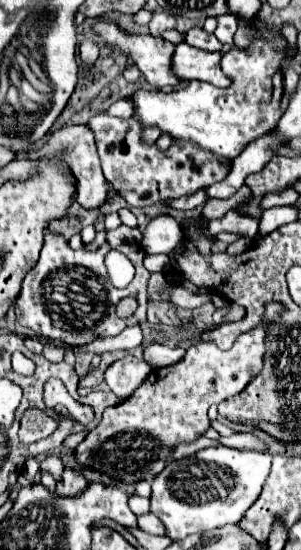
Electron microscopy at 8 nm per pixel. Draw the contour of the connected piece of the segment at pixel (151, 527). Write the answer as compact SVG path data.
M154 514L138 516L138 528L148 532L148 534L164 534L164 526L162 526L162 522Z

